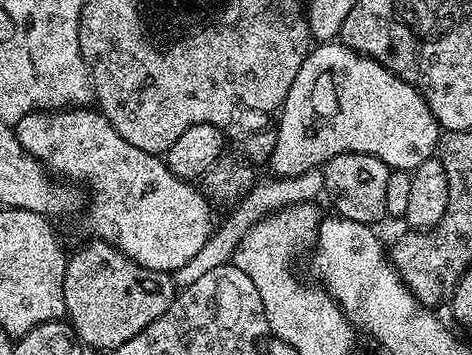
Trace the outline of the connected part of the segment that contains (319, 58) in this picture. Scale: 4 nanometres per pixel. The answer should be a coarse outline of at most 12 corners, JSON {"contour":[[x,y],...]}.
{"contour":[[340,42],[299,66],[279,109],[277,178],[366,152],[434,159],[420,90]]}

